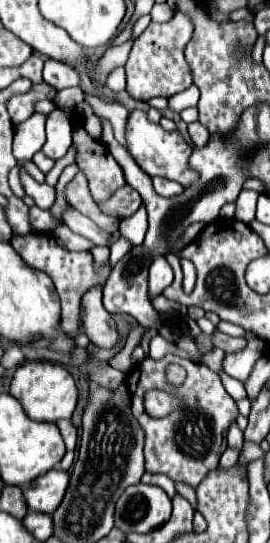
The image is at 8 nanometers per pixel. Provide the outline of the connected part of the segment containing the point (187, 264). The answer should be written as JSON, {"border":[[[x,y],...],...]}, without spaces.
{"border":[[[180,258],[180,264],[182,264],[183,271],[183,290],[190,294],[195,286],[197,274],[195,267],[192,266],[192,262],[190,260],[184,260],[184,258]]]}

